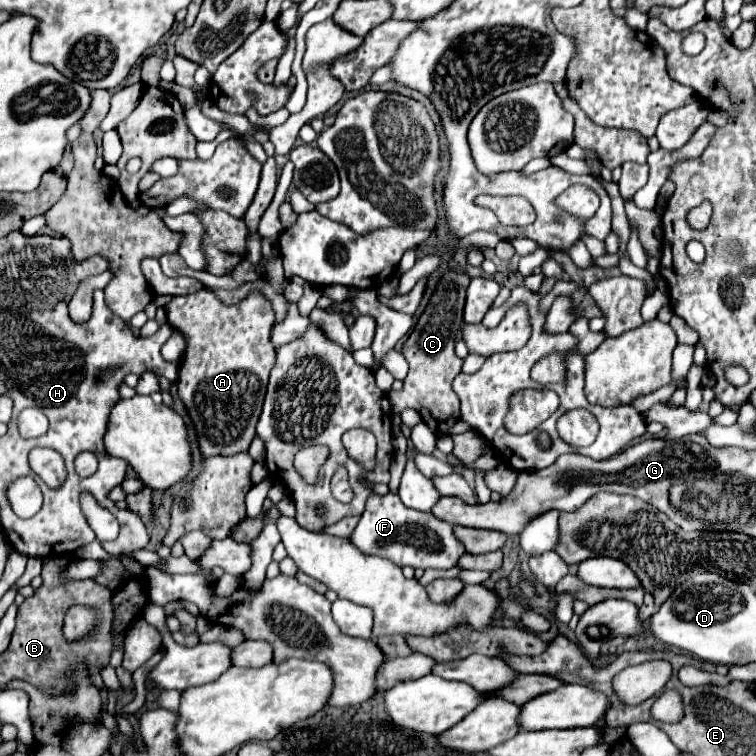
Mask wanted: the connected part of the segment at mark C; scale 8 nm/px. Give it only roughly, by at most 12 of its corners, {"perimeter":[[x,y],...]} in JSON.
{"perimeter":[[447,271],[403,343],[403,391],[437,437],[459,419],[451,389],[469,275]]}

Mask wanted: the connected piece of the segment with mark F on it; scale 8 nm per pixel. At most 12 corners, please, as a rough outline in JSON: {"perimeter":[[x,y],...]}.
{"perimeter":[[371,495],[351,535],[365,555],[451,569],[453,525]]}

